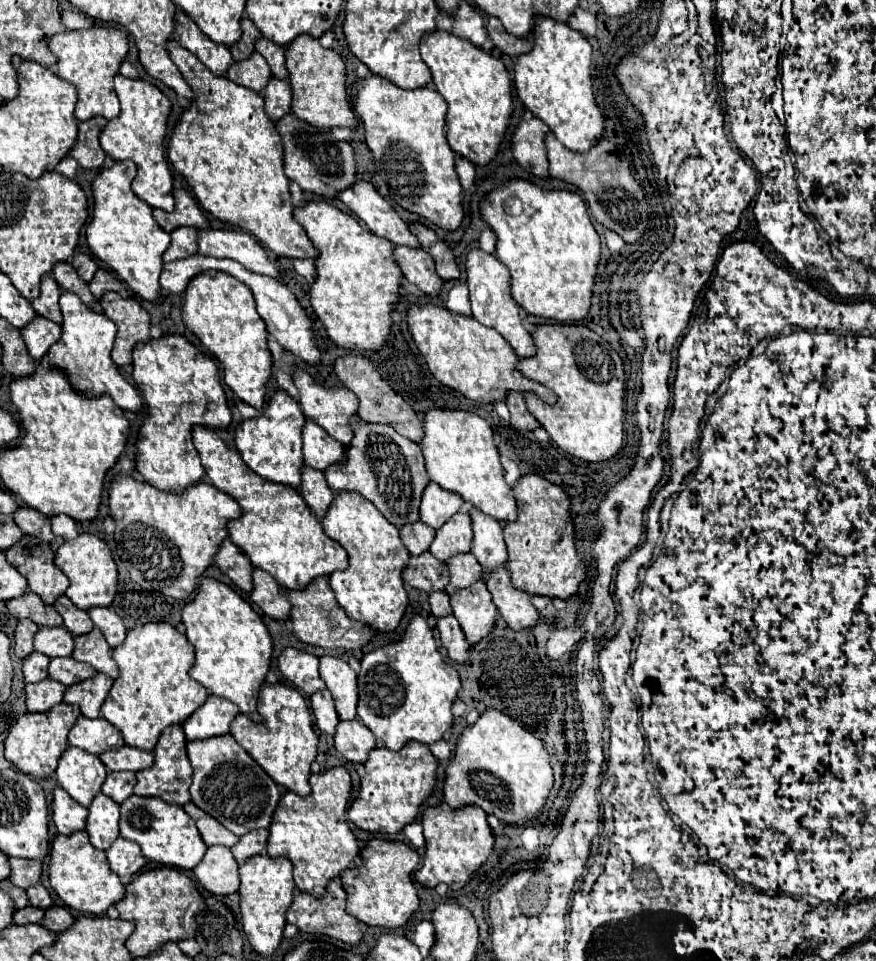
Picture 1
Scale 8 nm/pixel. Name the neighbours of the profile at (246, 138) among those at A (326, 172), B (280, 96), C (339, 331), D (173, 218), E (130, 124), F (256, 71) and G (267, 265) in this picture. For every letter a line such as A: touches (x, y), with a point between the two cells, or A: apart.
A: touches (283, 151)
B: touches (265, 109)
C: touches (306, 234)
D: touches (197, 199)
E: touches (166, 153)
F: touches (243, 86)
G: touches (256, 239)

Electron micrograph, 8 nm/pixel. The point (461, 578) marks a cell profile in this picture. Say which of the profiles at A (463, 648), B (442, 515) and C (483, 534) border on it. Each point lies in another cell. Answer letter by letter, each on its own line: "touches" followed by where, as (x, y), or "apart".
A: apart
B: apart
C: touches (478, 563)

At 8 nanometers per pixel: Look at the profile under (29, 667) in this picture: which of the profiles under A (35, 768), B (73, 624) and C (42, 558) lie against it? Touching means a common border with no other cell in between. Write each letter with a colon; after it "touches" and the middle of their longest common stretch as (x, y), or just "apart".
A: apart
B: apart
C: apart

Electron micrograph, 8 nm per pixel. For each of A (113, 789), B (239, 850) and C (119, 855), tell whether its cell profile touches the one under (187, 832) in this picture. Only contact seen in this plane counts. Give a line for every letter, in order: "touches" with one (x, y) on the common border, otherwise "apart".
A: touches (127, 798)
B: apart
C: touches (137, 844)

